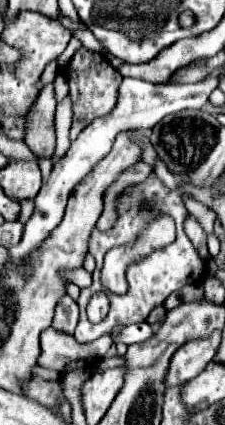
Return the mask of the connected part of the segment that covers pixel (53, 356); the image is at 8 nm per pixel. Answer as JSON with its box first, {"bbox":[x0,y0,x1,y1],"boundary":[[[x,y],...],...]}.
{"bbox":[38,327,112,373],"boundary":[[[48,327],[40,335],[40,347],[42,355],[38,359],[38,365],[44,369],[54,369],[58,373],[70,373],[78,367],[88,367],[102,359],[112,345],[112,337],[104,335],[92,343],[78,343],[72,335],[56,331]]]}

